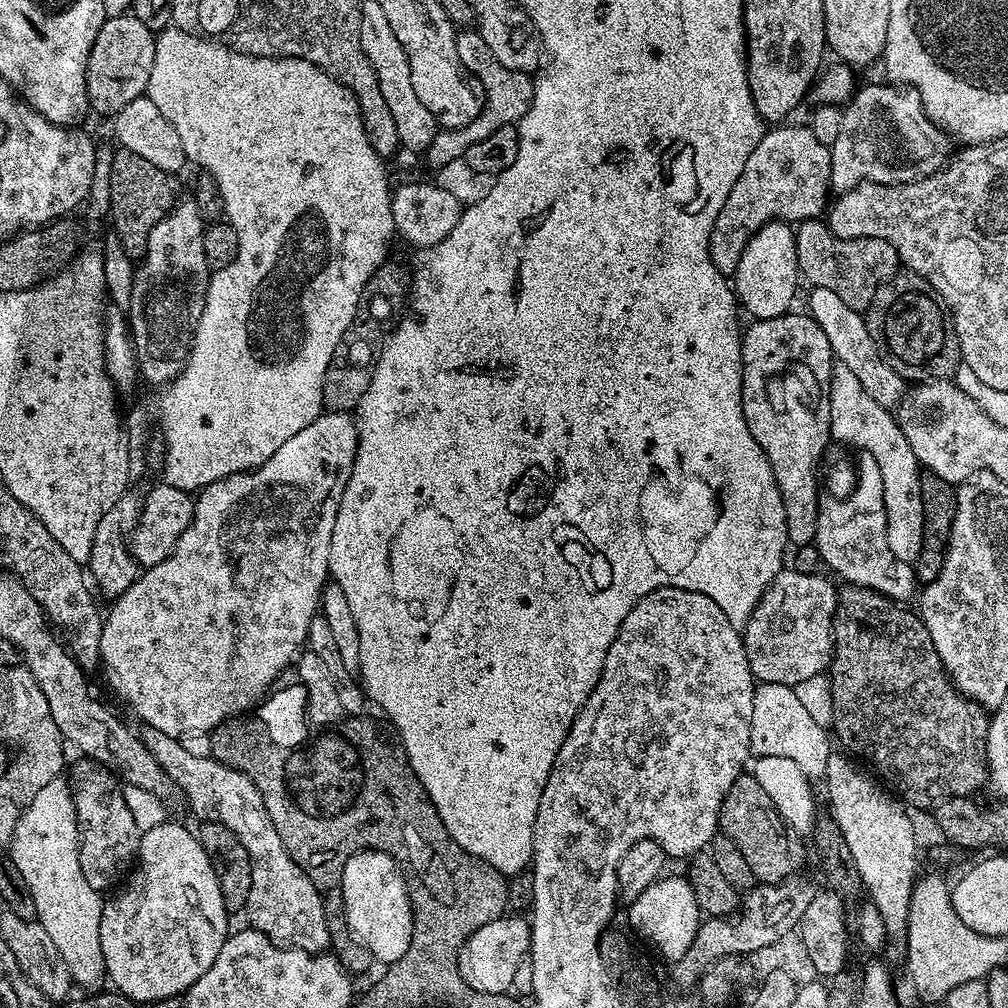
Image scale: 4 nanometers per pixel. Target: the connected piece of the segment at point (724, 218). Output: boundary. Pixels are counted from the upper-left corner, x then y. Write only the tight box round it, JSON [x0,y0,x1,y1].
[708,123,831,277]

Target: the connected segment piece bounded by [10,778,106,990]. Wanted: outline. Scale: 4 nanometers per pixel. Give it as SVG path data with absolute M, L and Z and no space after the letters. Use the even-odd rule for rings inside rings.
M57 778L54 782L42 786L42 790L38 790L34 802L30 802L30 806L26 806L26 810L18 818L18 826L12 835L10 858L14 862L14 866L18 866L22 878L26 878L26 886L30 886L30 894L34 894L36 919L44 927L46 934L50 934L54 946L58 946L58 954L70 970L73 985L80 987L81 984L84 988L92 988L88 990L96 990L103 985L100 983L105 983L106 980L104 959L102 958L102 938L100 937L104 900L101 893L95 892L90 886L90 882L86 882L86 874L82 874L80 827L76 825L76 801L69 781L65 780Z

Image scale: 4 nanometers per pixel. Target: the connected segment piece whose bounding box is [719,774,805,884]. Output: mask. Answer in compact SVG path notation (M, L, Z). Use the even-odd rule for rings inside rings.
M742 774L734 786L730 786L720 807L719 831L728 835L730 841L738 846L759 883L776 884L779 880L789 880L805 871L805 841L776 812L774 802L752 774Z

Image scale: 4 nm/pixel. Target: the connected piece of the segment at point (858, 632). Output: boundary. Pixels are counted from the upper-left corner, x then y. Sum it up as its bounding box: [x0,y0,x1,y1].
[830,583,989,806]

